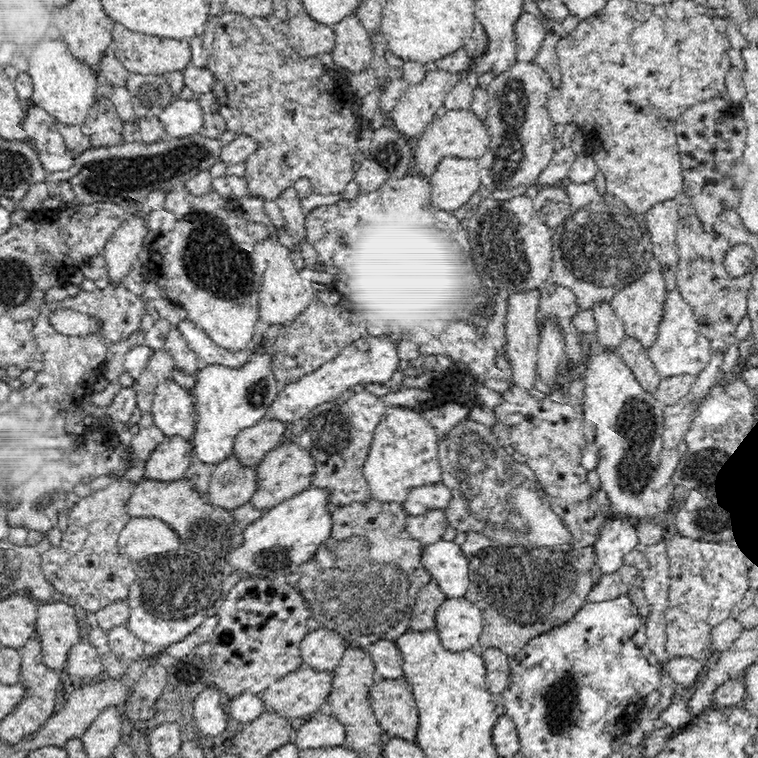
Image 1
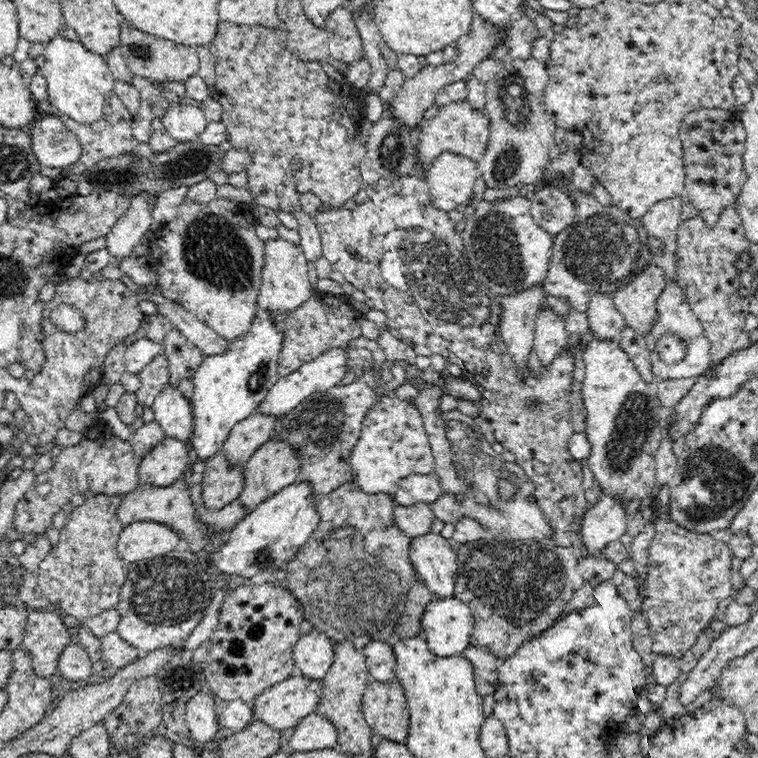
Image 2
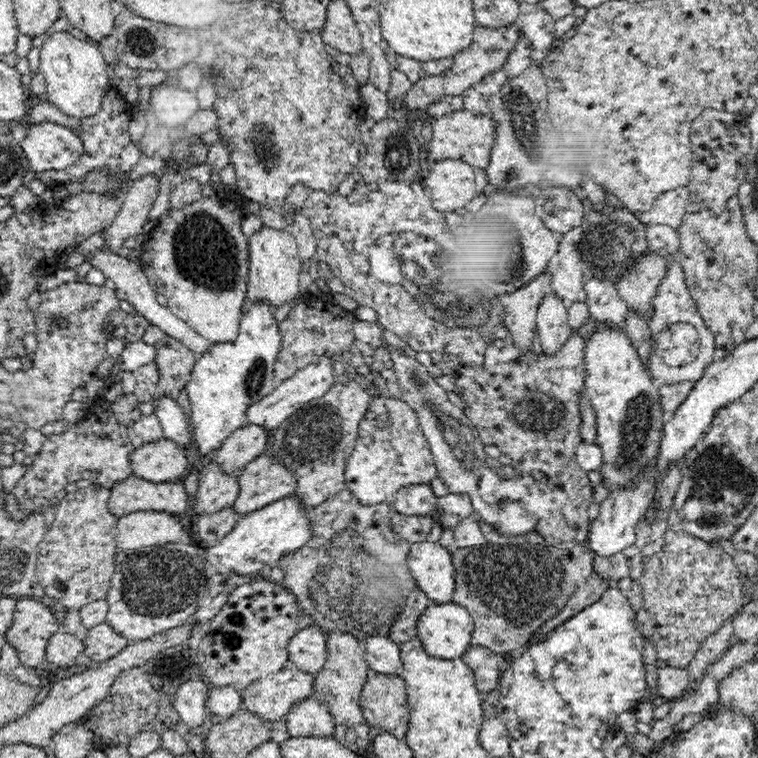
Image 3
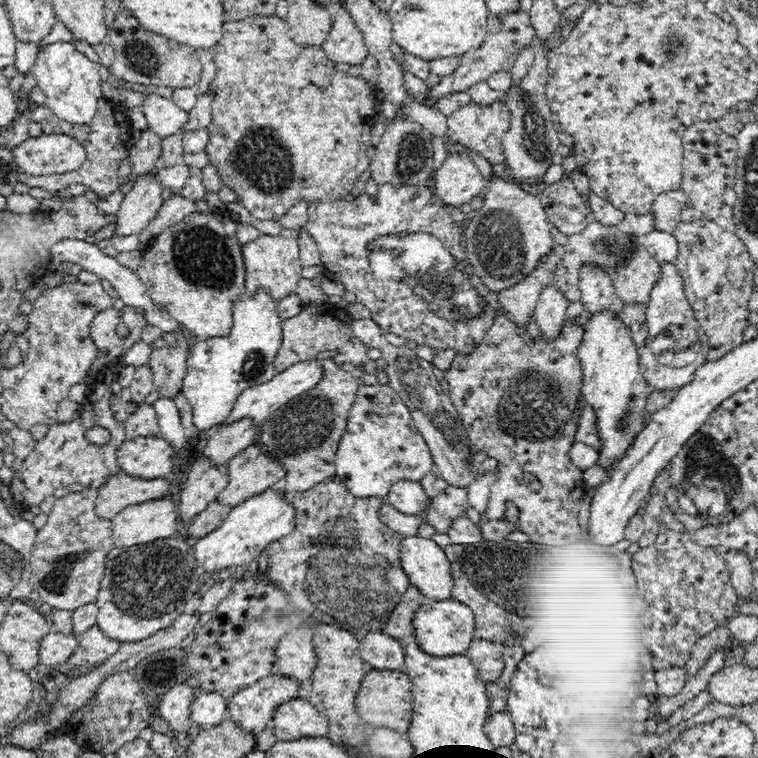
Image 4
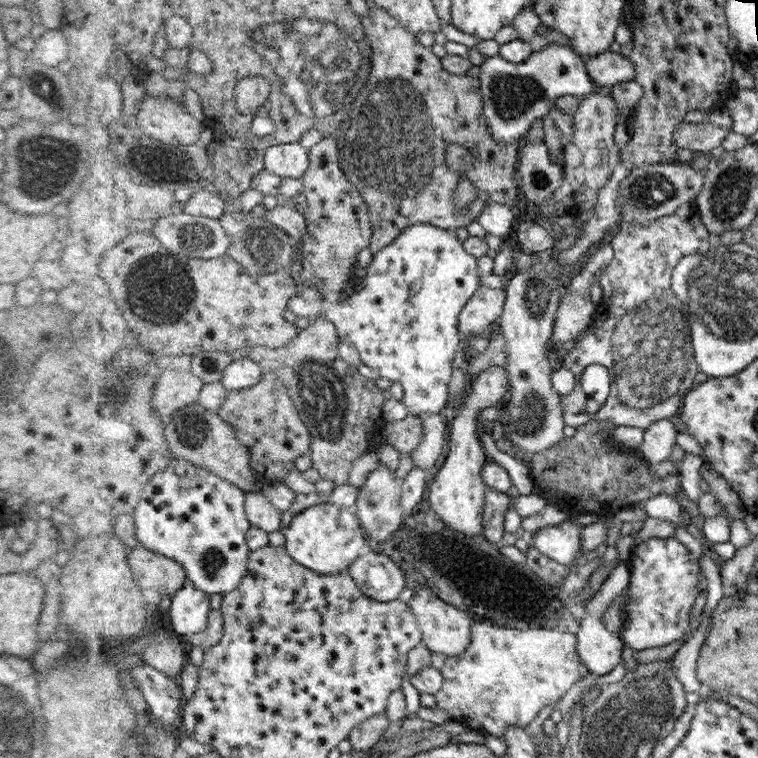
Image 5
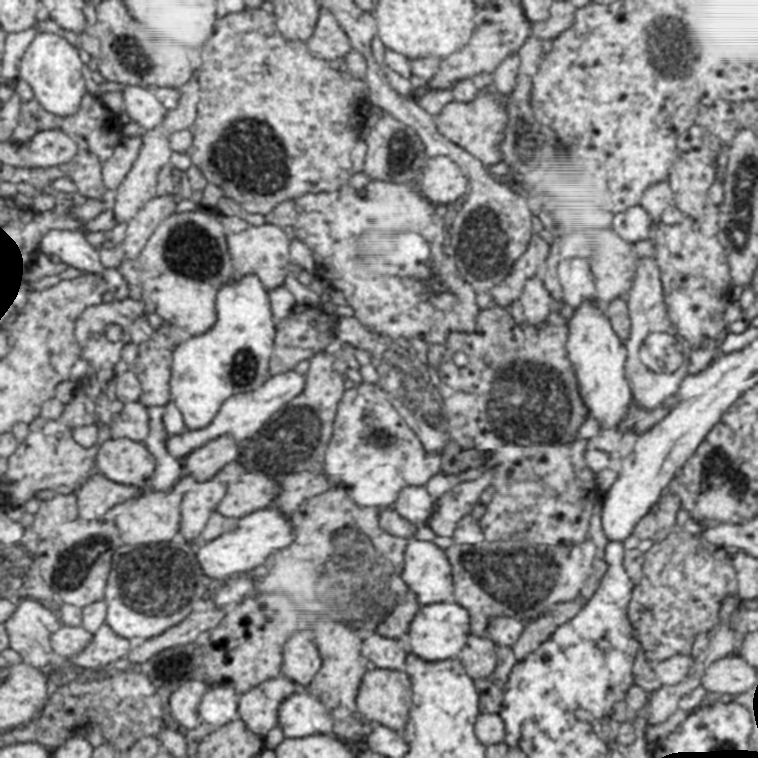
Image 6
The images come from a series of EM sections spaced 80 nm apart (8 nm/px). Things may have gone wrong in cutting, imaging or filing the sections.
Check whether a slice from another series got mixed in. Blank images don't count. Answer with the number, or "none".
5

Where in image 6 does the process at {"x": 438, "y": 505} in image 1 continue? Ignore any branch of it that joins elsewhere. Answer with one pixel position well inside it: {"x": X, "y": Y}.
{"x": 414, "y": 504}

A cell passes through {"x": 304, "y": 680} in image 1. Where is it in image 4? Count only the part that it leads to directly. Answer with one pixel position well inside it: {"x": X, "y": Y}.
{"x": 253, "y": 707}

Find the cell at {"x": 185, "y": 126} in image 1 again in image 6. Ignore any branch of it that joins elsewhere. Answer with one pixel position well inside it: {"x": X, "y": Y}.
{"x": 142, "y": 105}

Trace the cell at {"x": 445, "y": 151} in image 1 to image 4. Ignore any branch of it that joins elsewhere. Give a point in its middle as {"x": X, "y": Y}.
{"x": 477, "y": 129}

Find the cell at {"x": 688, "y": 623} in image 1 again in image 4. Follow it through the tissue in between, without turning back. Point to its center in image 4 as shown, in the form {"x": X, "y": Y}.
{"x": 681, "y": 590}

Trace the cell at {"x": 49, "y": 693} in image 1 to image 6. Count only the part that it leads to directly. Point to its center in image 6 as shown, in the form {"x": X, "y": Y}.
{"x": 14, "y": 693}

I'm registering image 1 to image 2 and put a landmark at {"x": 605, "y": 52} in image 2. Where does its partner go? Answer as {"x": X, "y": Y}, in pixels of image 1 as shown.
{"x": 604, "y": 52}

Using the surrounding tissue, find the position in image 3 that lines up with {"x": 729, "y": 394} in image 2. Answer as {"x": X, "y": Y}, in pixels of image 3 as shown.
{"x": 737, "y": 393}

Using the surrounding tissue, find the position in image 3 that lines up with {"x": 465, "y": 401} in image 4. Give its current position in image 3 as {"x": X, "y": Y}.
{"x": 469, "y": 401}

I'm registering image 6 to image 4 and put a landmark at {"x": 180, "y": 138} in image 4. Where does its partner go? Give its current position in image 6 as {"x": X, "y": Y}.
{"x": 170, "y": 135}

